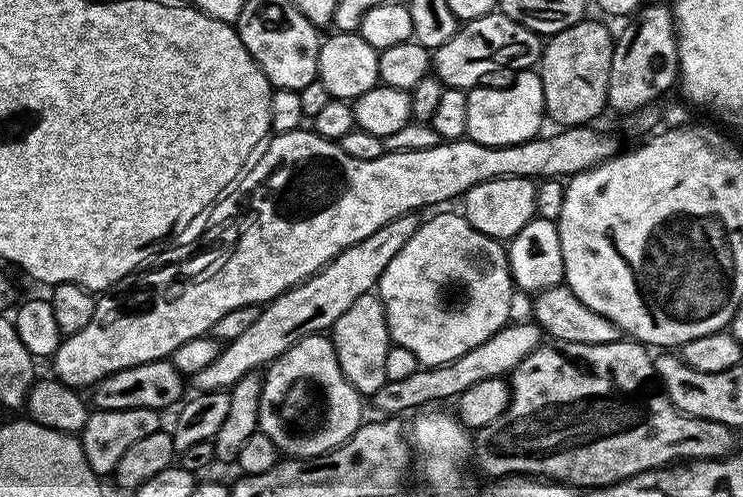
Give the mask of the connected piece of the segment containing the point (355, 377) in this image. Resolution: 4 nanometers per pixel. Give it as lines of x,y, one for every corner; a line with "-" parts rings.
375,291
362,294
347,308
346,314
338,318
330,329
330,339
338,366
342,366
342,374
355,386
361,397
370,398
388,381
386,378
386,354
390,347
388,323
384,313
384,304

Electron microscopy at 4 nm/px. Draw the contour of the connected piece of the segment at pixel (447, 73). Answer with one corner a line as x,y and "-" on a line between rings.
497,10
477,20
461,23
454,38
432,52
434,76
444,88
471,90
481,83
483,76
492,76
503,68
515,74
532,70
540,63
542,40
526,26
514,23
509,16

